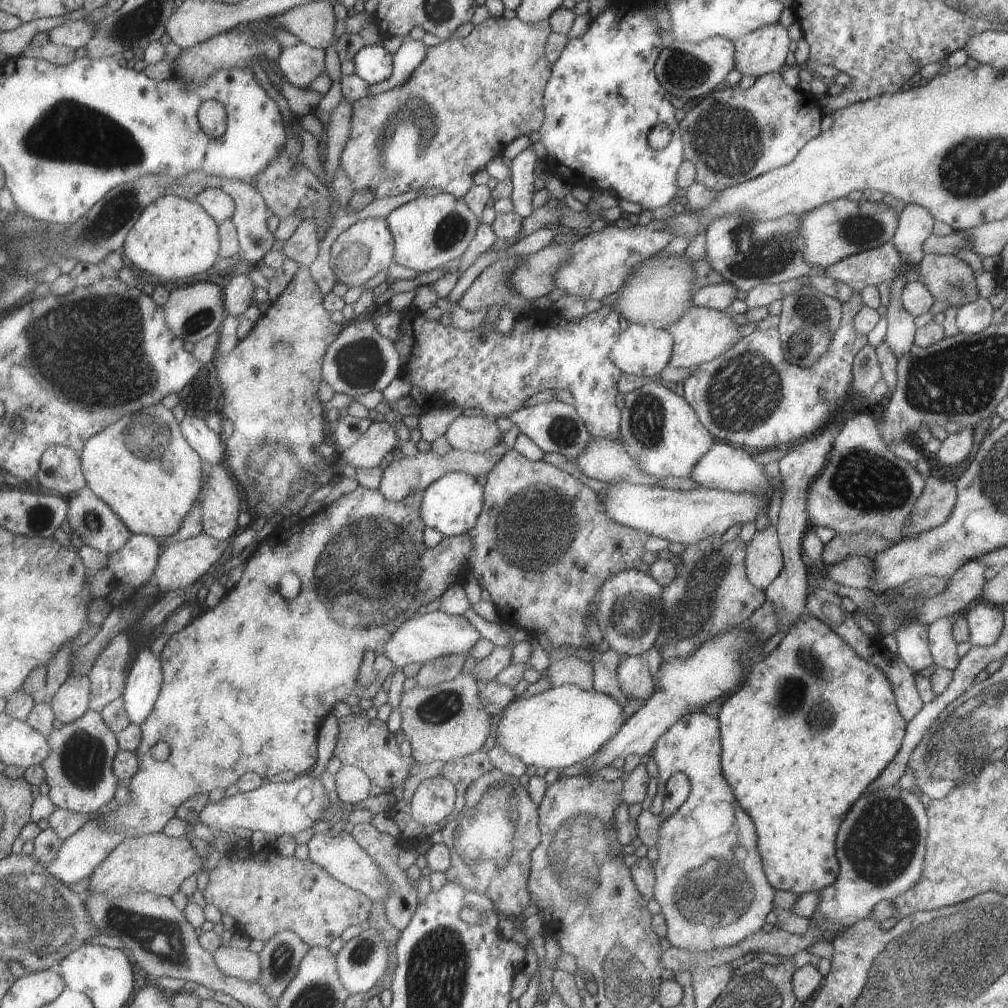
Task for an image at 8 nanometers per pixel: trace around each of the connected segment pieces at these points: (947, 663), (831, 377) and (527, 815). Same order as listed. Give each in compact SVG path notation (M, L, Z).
M953 614L938 619L929 626L929 647L934 668L940 667L954 672L961 658L956 653L958 642L953 635L952 621Z
M854 291L852 298L845 303L842 303L842 316L839 327L833 332L831 343L829 349L815 362L813 367L799 367L793 364L788 364L786 362L785 356L783 355L783 350L781 347L781 334L776 329L760 329L752 332L752 334L746 335L740 342L737 342L730 350L727 350L724 354L716 357L714 360L708 361L707 363L702 363L694 369L694 372L690 373L690 376L683 380L684 394L683 397L689 402L689 405L696 411L700 422L710 431L710 434L716 440L726 440L726 442L732 442L732 445L741 448L777 448L786 447L790 444L798 444L812 435L819 433L825 426L829 424L830 419L835 417L838 411L843 409L847 398L849 397L849 390L851 387L851 382L853 379L853 362L857 352L862 350L863 346L868 343L868 337L866 335L860 334L854 328L854 317L858 314L859 310L864 307L862 297L859 291Z
M496 769L478 779L466 797L466 806L459 815L442 830L446 844L453 854L453 867L446 873L449 881L489 895L500 914L521 920L522 912L533 903L530 881L533 874L533 852L542 844L541 806L538 806L528 786L514 777Z

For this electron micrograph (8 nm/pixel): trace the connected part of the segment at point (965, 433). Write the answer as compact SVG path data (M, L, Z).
M961 426L956 434L951 434L944 442L941 442L940 450L936 453L939 467L946 468L962 464L972 454L973 426Z

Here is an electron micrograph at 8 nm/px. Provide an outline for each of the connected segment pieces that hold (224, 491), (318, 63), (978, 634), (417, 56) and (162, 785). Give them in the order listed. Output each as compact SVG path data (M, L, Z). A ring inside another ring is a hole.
M226 464L211 466L212 479L204 492L205 532L221 541L232 540L241 530L241 484Z
M300 43L281 52L279 65L287 79L299 88L312 88L312 84L327 73L326 48Z
M975 601L964 613L969 622L970 644L985 647L998 640L1005 623L1000 608L988 602Z
M412 39L401 46L395 56L397 64L394 77L387 81L390 82L393 89L407 84L411 75L420 68L424 60L428 58L432 41L432 39Z
M360 484L355 491L342 496L311 518L301 521L293 529L280 525L272 532L256 548L256 552L252 554L251 559L248 559L245 563L245 571L241 581L225 594L216 607L205 609L186 628L174 634L166 644L161 656L165 663L165 685L161 697L158 699L156 710L151 714L149 720L142 725L144 740L142 746L137 750L142 759L141 769L131 780L129 787L133 793L133 801L127 805L117 806L116 810L108 815L94 817L97 817L103 823L108 823L117 831L126 831L128 837L159 833L168 826L168 822L174 816L177 816L178 810L185 802L203 794L208 795L214 790L228 790L230 786L238 785L245 774L258 773L263 777L271 777L278 776L282 772L290 772L290 770L293 770L298 776L313 772L321 755L319 752L321 726L324 725L326 718L336 710L336 704L346 700L346 696L350 696L350 694L359 696L361 699L376 698L380 694L380 690L383 690L384 682L398 668L396 663L387 655L386 650L387 644L391 641L395 632L411 618L420 614L423 606L442 599L454 585L465 585L468 581L467 577L473 574L473 556L477 548L475 547L474 537L470 533L444 537L442 542L434 548L426 544L424 532L426 532L427 524L423 517L425 496L426 491L416 491L404 500L391 501L381 488L371 489ZM286 572L296 572L304 580L304 588L302 588L302 592L296 600L286 600L280 592L280 580ZM370 649L376 652L374 668L378 674L374 684L366 688L360 684L360 670L362 670L362 664L364 664L364 654L366 654L366 650ZM162 741L168 742L172 750L171 756L165 761L156 760L154 752L152 752L152 748Z

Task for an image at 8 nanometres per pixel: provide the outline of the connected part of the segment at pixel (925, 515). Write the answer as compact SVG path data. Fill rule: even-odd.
M935 473L926 478L922 494L913 504L909 521L905 522L908 537L944 524L957 501L957 484Z

